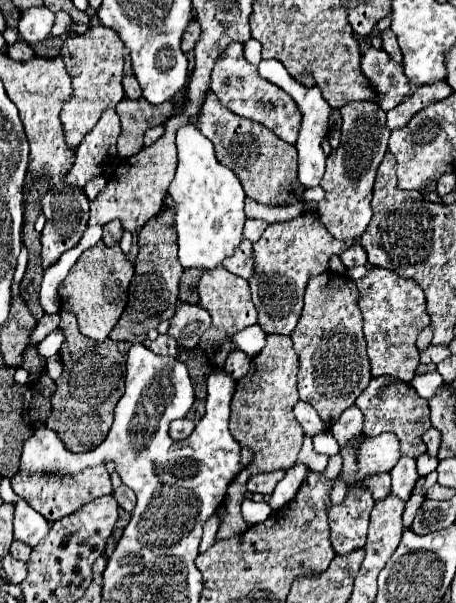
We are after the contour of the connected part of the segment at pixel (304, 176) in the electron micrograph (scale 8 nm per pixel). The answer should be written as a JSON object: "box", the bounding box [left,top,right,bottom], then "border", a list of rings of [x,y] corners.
{"box":[244,39,332,187],"border":[[[250,39],[250,41],[244,45],[244,57],[246,57],[250,63],[254,63],[254,65],[260,63],[260,65],[258,65],[260,75],[266,77],[268,81],[272,81],[274,85],[278,85],[278,87],[280,87],[284,93],[288,93],[288,95],[294,99],[294,103],[298,105],[298,109],[300,109],[300,113],[302,113],[302,125],[300,125],[300,133],[298,133],[298,141],[296,141],[296,149],[298,149],[298,181],[300,181],[304,187],[316,187],[316,185],[320,185],[322,175],[324,175],[324,163],[326,163],[326,155],[324,155],[320,143],[322,143],[322,139],[328,135],[328,115],[330,115],[332,107],[324,101],[324,97],[322,97],[322,93],[320,93],[318,87],[310,87],[310,89],[308,89],[308,87],[300,85],[294,77],[288,75],[286,67],[284,67],[280,61],[276,61],[276,59],[262,61],[262,57],[260,57],[260,43],[258,43],[258,41]]]}

